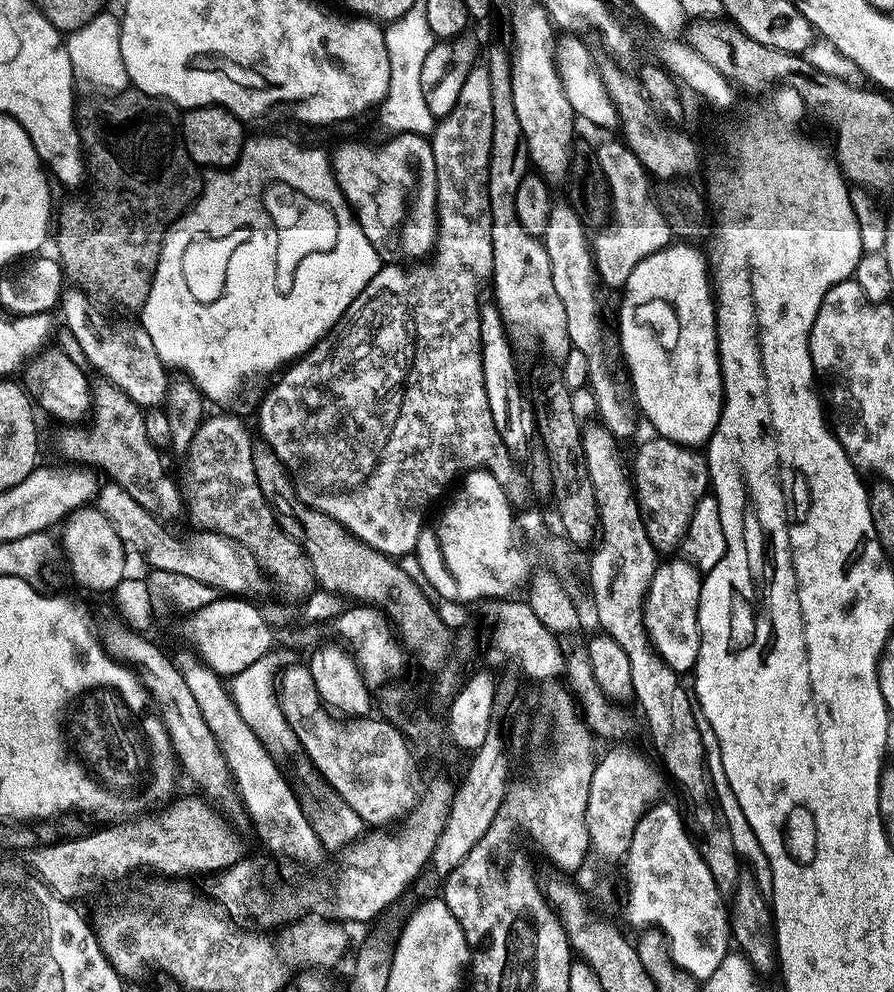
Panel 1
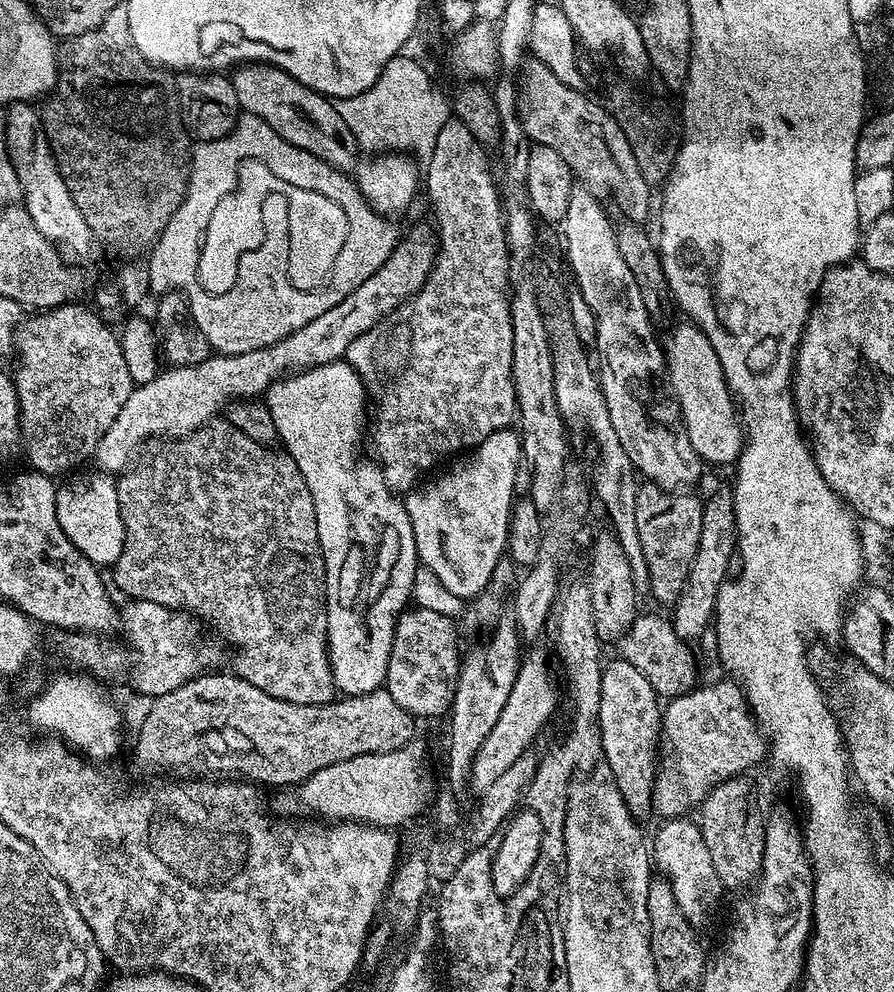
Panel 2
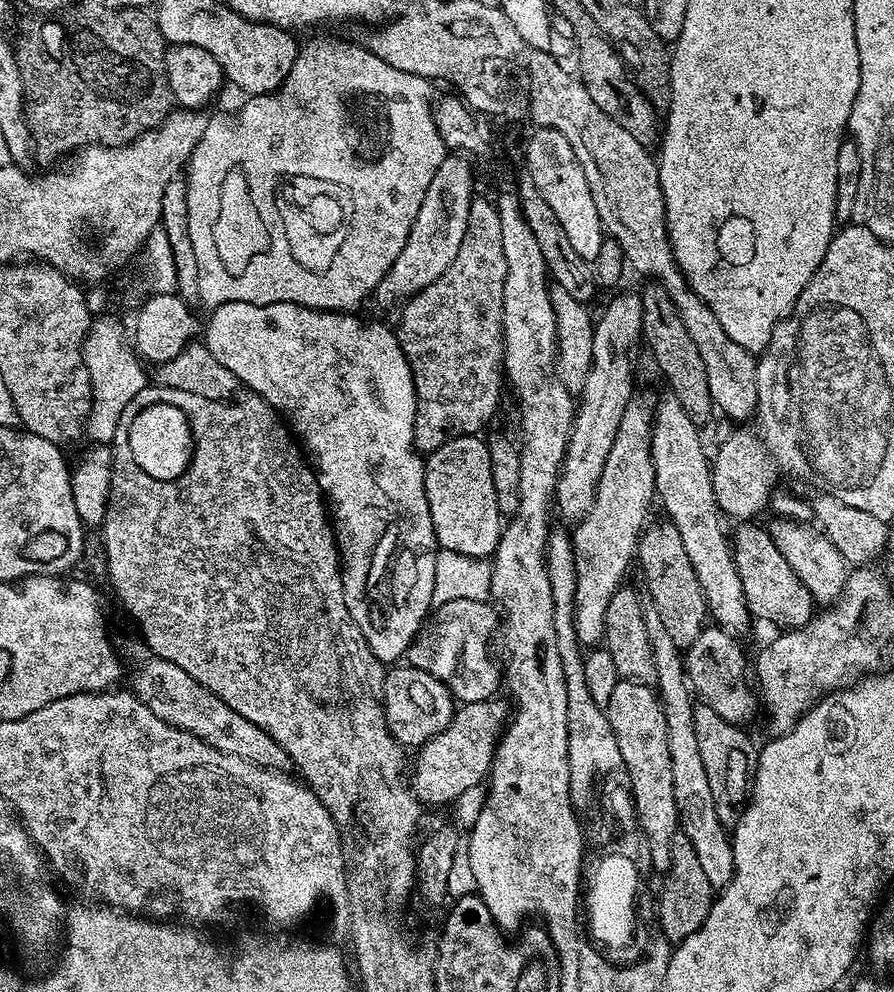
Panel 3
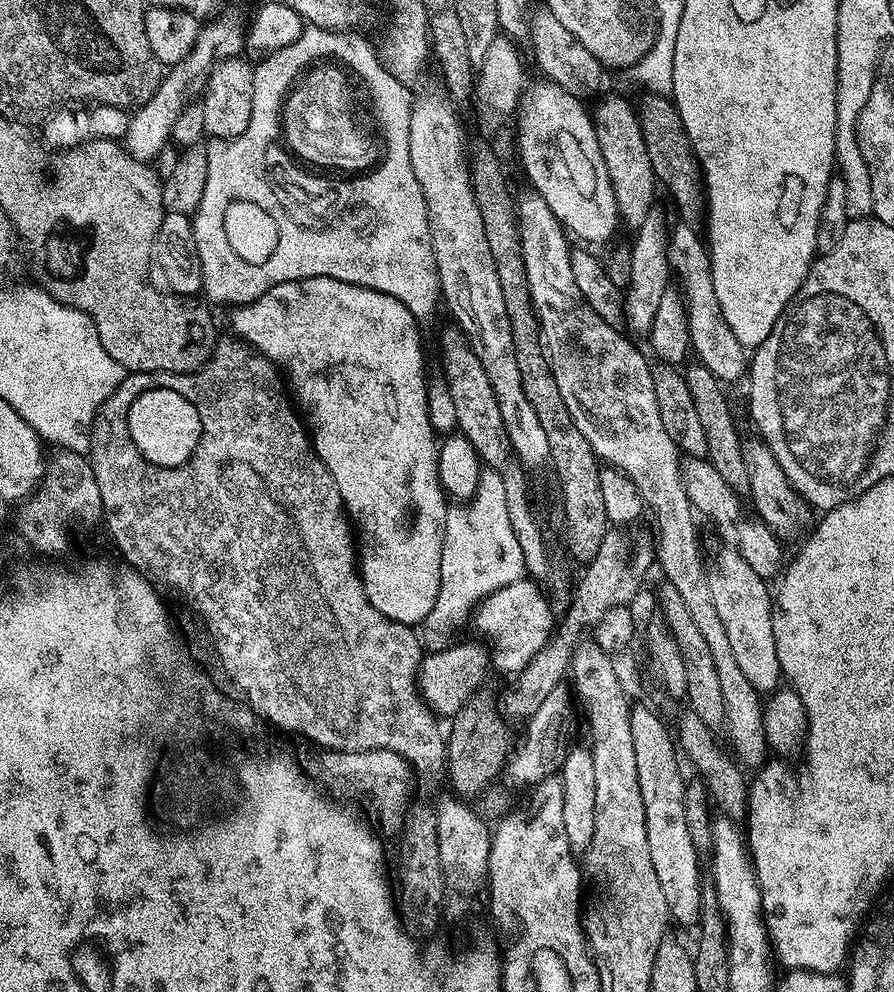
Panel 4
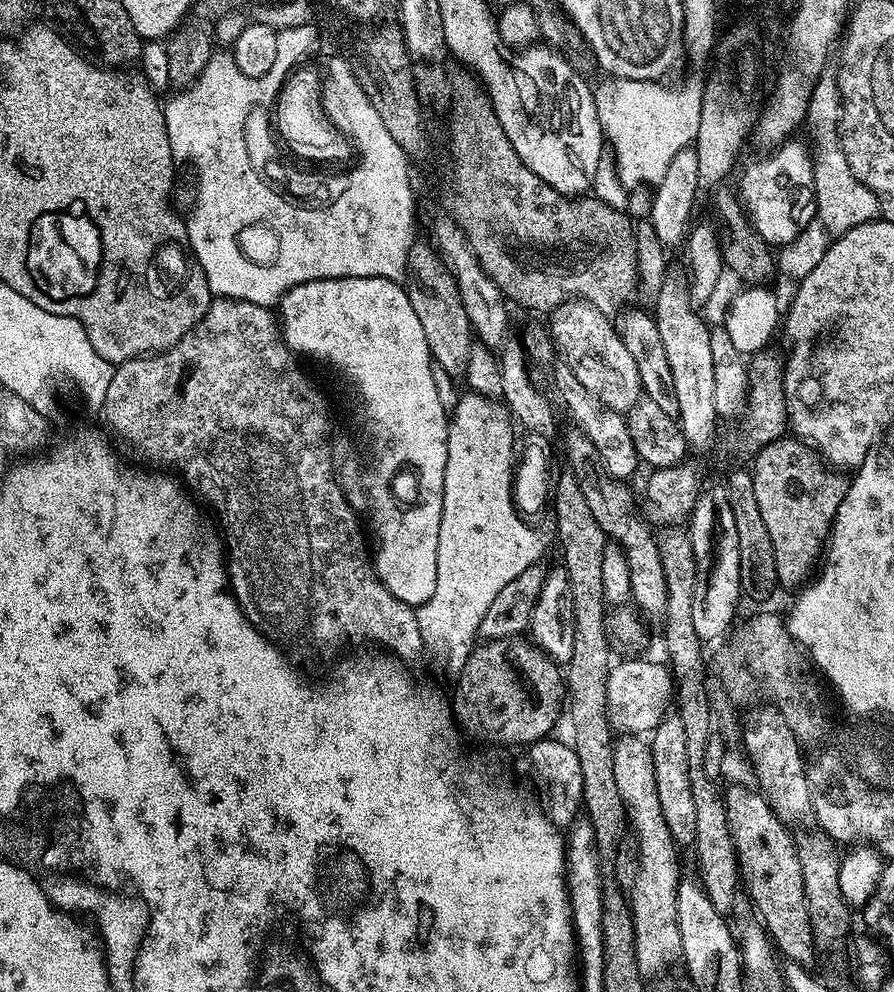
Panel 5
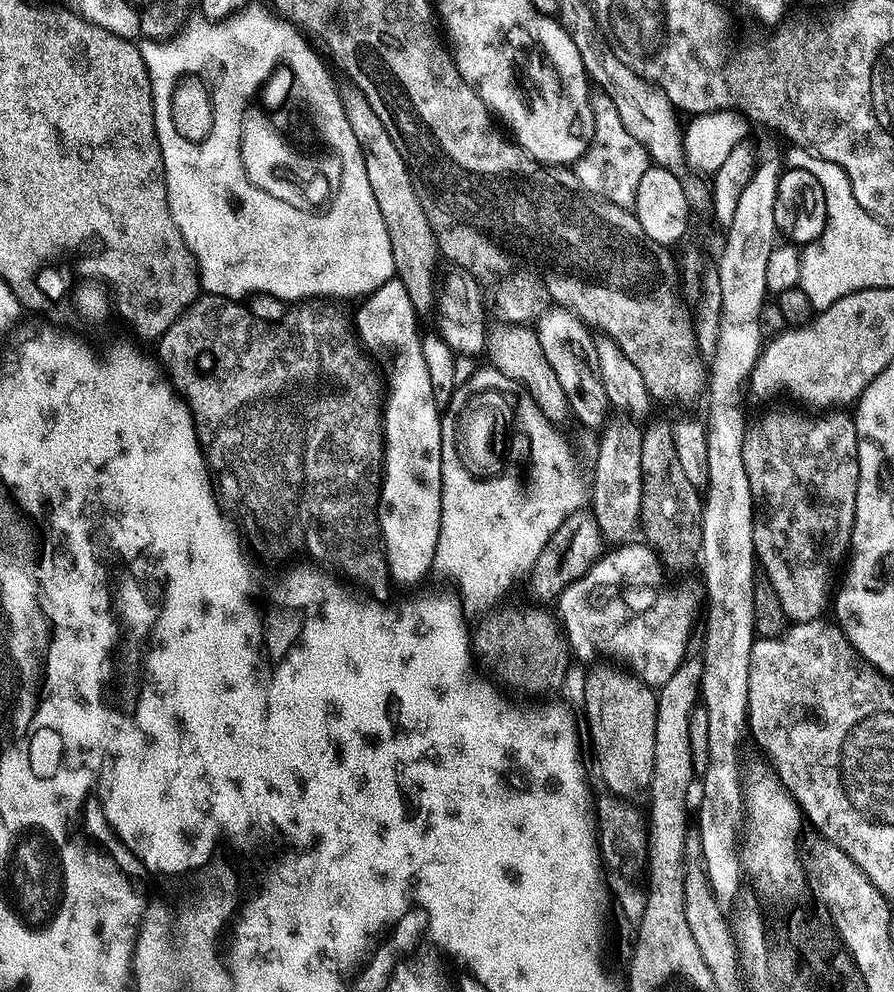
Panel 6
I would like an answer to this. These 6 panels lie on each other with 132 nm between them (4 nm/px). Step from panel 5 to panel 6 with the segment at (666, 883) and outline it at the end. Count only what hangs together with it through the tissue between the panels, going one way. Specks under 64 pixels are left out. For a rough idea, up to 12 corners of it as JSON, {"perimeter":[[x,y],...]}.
{"perimeter":[[594,668],[584,712],[603,786],[647,793],[657,693],[639,675]]}

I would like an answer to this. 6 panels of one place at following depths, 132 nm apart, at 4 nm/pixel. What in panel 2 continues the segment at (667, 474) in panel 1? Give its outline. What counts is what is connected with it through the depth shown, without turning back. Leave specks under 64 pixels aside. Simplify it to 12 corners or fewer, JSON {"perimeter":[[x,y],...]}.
{"perimeter":[[644,482],[637,526],[650,593],[675,605],[698,550],[704,506]]}

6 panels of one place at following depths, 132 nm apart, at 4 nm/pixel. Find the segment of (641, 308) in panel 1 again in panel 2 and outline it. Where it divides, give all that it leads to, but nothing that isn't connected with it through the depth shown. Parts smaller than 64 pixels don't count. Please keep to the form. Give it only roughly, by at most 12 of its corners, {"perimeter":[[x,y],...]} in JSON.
{"perimeter":[[704,329],[666,343],[668,388],[705,465],[735,465],[738,408]]}

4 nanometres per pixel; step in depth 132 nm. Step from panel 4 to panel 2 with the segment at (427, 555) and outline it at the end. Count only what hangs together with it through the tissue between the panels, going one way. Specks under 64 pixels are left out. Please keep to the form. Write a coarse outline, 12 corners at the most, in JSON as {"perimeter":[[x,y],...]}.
{"perimeter":[[347,359],[266,403],[318,518],[328,665],[385,687],[418,567]]}

